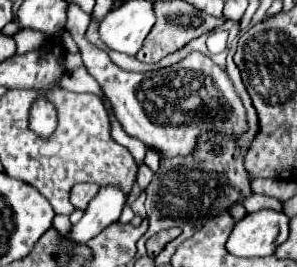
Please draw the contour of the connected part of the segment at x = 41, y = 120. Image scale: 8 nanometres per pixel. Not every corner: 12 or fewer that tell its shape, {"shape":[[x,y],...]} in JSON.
{"shape":[[44,98],[30,110],[30,130],[48,138],[56,130],[56,110]]}

